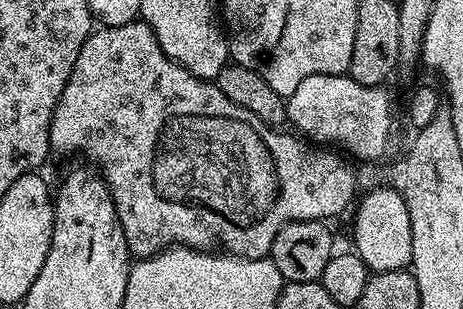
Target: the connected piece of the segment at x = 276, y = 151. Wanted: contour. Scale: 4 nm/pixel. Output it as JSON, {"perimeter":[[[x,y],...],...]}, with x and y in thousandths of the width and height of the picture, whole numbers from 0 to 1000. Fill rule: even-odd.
{"perimeter":[[[294,61],[268,81],[207,91],[188,117],[158,204],[158,230],[149,243],[140,294],[132,294],[132,320],[119,340],[106,411],[106,463],[119,495],[181,495],[184,505],[199,508],[207,521],[203,531],[218,550],[222,586],[240,618],[240,641],[248,660],[257,715],[266,725],[276,822],[307,838],[330,832],[356,806],[393,799],[397,806],[479,812],[497,819],[501,832],[527,832],[529,838],[564,838],[583,822],[590,773],[598,761],[598,748],[607,748],[607,735],[635,715],[715,709],[706,702],[724,702],[730,689],[745,686],[749,660],[758,647],[760,660],[771,638],[767,560],[747,534],[752,524],[730,492],[706,476],[683,476],[635,427],[629,427],[631,434],[603,427],[611,424],[555,385],[555,372],[546,372],[546,359],[529,359],[529,346],[512,346],[512,333],[503,333],[503,320],[486,311],[462,259],[436,262],[432,249],[400,230],[382,204],[374,204],[348,165],[339,120],[330,113],[317,71]]]}

